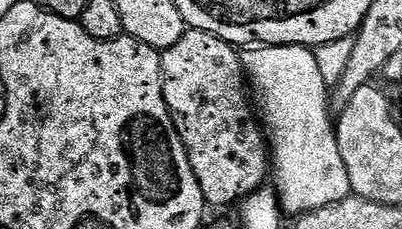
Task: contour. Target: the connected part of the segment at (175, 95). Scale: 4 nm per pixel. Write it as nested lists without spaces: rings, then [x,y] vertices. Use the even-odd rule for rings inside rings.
[[[189,28],[178,42],[171,44],[171,48],[160,51],[160,56],[163,100],[169,109],[169,119],[174,122],[182,144],[185,145],[185,154],[206,203],[210,207],[229,206],[264,187],[271,170],[271,154],[267,149],[266,135],[251,105],[251,91],[247,85],[245,69],[234,43],[224,42],[211,32]]]

